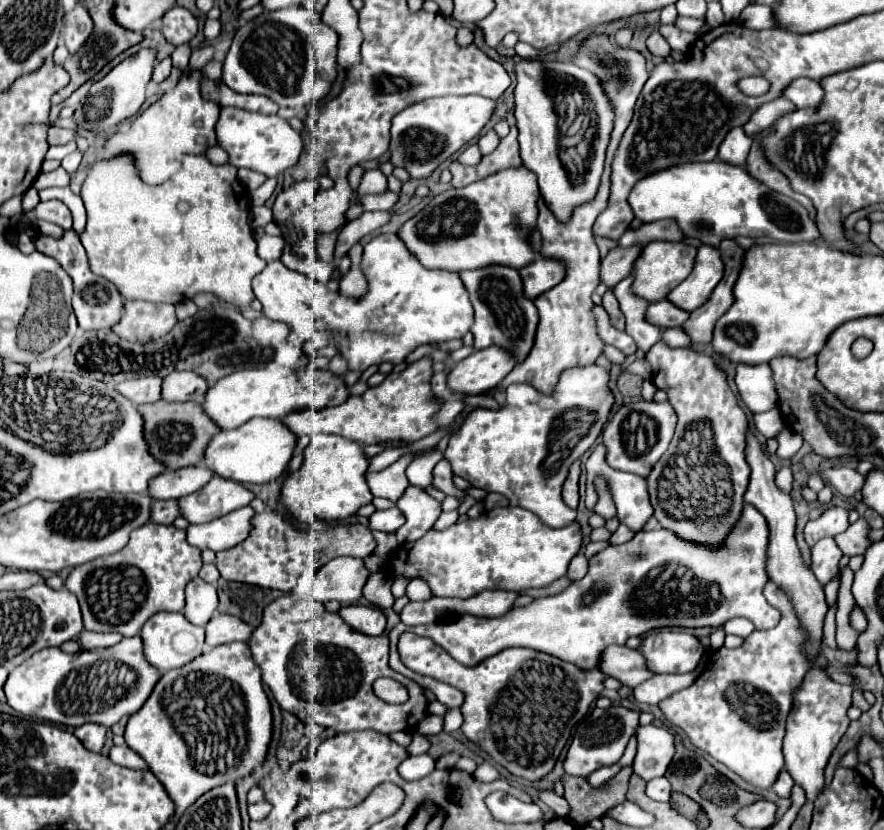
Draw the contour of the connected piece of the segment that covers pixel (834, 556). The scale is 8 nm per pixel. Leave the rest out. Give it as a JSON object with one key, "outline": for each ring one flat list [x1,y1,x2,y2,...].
{"outline":[[831,537,821,539,811,547,811,571,823,587,839,575,839,559,841,549]]}

